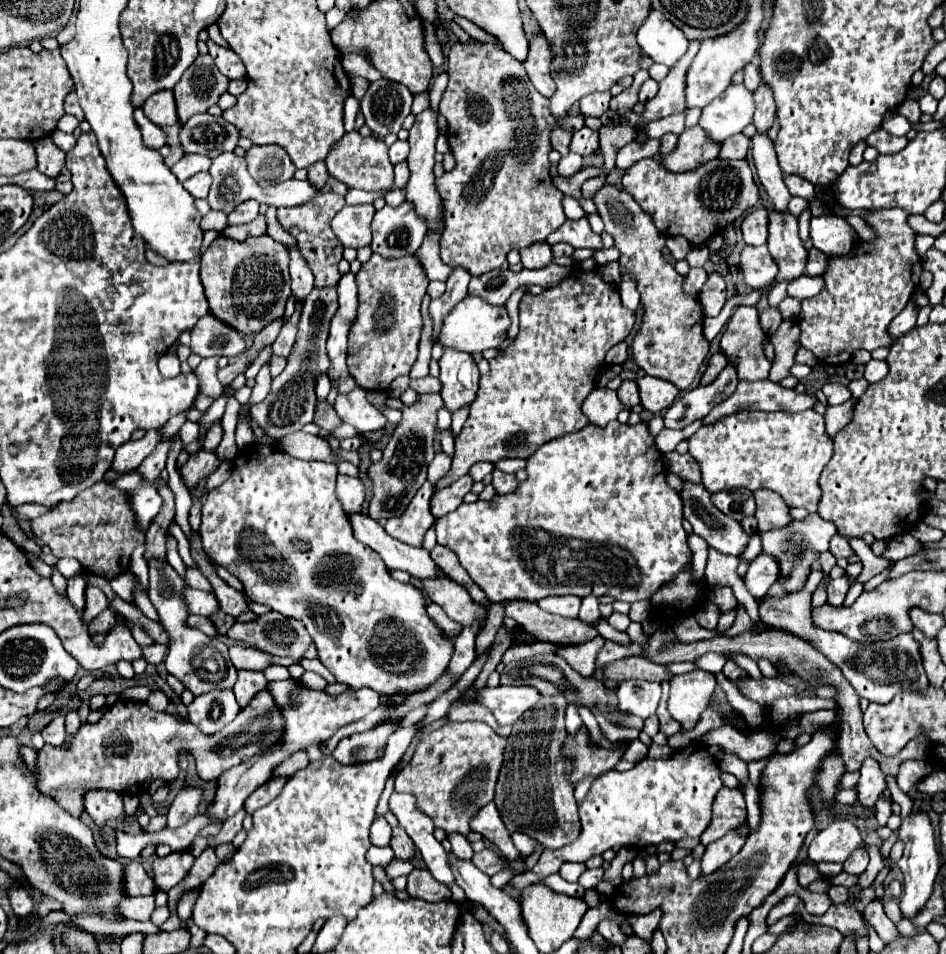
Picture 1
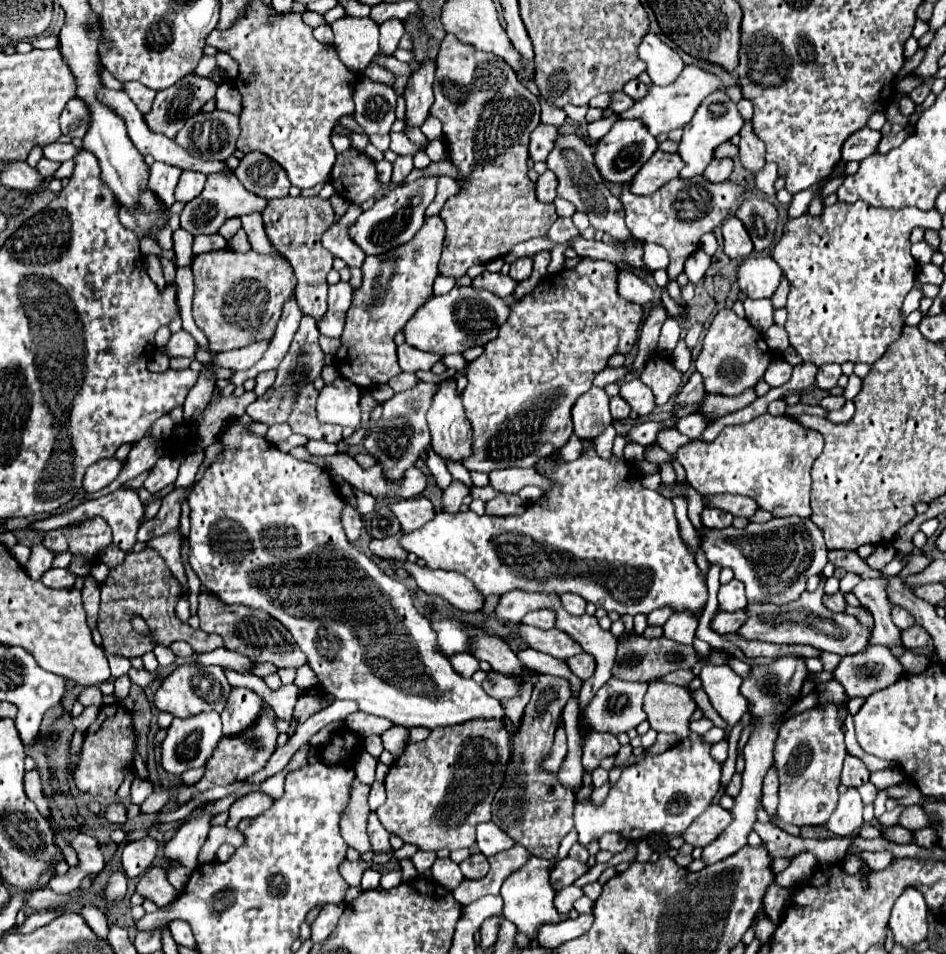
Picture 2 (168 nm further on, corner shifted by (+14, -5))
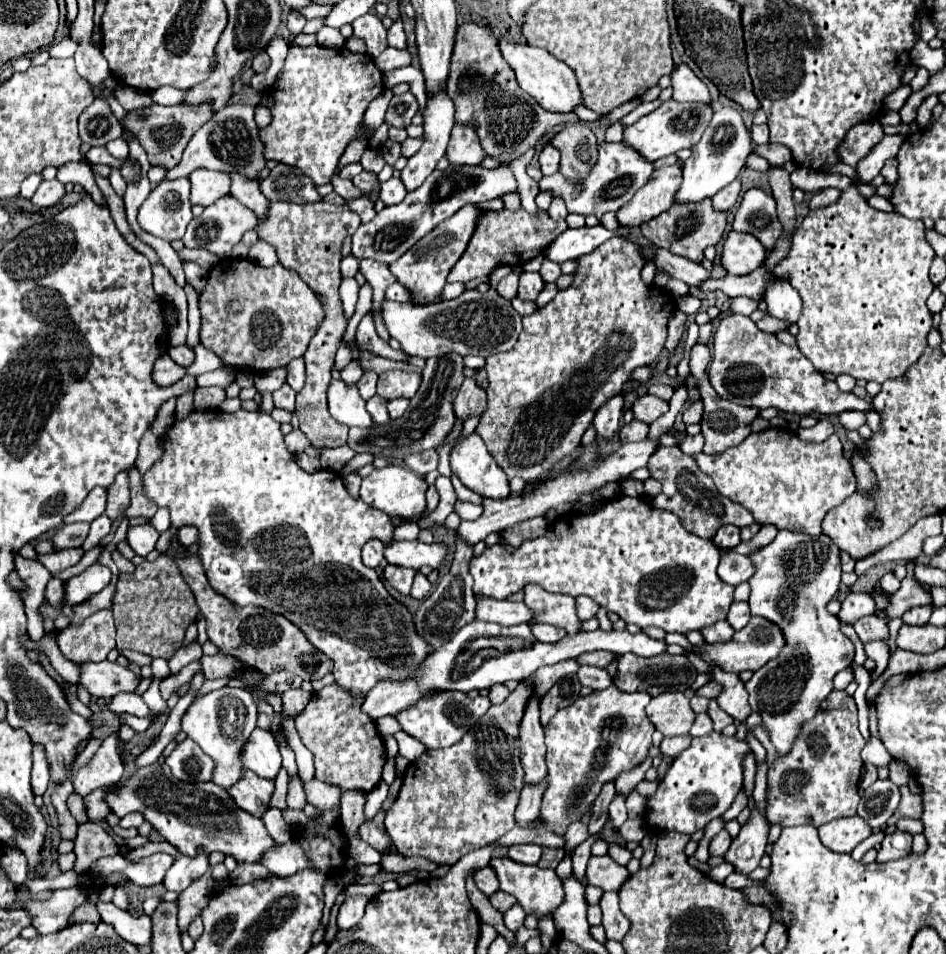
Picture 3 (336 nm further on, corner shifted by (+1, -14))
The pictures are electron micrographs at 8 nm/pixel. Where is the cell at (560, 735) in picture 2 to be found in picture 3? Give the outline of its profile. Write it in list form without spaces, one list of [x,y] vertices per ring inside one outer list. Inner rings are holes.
[[[542,779],[540,783],[528,783],[522,789],[520,795],[520,803],[516,807],[516,821],[524,827],[524,823],[528,825],[540,811],[542,805],[542,791],[546,789],[546,779]]]

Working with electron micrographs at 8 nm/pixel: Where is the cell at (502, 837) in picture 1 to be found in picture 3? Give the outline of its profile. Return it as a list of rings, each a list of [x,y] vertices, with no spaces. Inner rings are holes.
[[[522,843],[522,845],[510,845],[508,847],[508,857],[514,859],[516,863],[526,863],[526,865],[536,865],[542,855],[540,845],[534,843]]]

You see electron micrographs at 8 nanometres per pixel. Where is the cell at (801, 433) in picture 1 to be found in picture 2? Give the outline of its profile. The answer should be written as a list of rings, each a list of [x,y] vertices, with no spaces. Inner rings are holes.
[[[763,414],[747,424],[723,428],[713,442],[691,440],[677,450],[677,460],[685,468],[689,484],[703,496],[725,492],[743,494],[777,518],[809,518],[811,466],[823,452],[823,444],[823,436],[819,432],[797,426],[793,418],[773,418],[771,414]]]

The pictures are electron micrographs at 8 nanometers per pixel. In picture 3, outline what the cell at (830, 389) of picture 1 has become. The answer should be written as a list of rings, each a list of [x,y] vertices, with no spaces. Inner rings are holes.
[[[842,411],[842,415],[838,415],[838,419],[844,429],[858,429],[860,425],[866,423],[866,417],[862,411]]]

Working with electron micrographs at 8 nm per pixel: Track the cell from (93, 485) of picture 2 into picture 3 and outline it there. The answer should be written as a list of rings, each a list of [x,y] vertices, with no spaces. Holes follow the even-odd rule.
[[[94,487],[94,491],[90,491],[90,495],[84,499],[84,503],[72,515],[66,517],[66,523],[74,523],[74,521],[88,521],[90,523],[106,511],[106,503],[108,503],[108,489]]]

